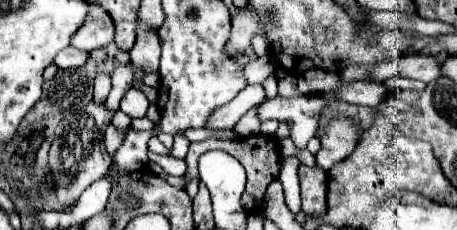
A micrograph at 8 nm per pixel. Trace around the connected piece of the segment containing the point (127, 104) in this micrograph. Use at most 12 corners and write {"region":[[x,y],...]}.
{"region":[[131,87],[121,101],[121,111],[131,119],[145,117],[147,97]]}

